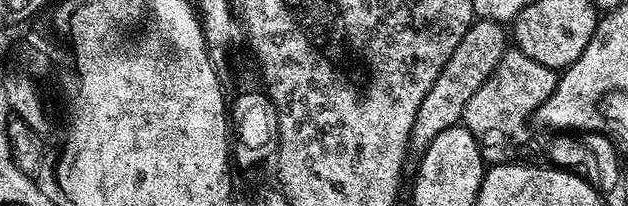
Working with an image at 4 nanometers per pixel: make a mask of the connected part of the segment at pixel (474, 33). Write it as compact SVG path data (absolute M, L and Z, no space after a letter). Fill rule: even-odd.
M481 19L473 21L466 36L458 40L458 48L450 52L450 60L446 60L442 72L438 72L438 80L434 80L430 92L426 92L426 96L422 96L422 104L418 104L414 128L410 128L408 141L408 149L413 155L423 154L441 132L446 132L446 128L461 125L466 104L470 104L470 96L474 96L474 92L486 84L490 72L494 72L498 60L504 55L504 34L506 38L506 30L501 23Z

